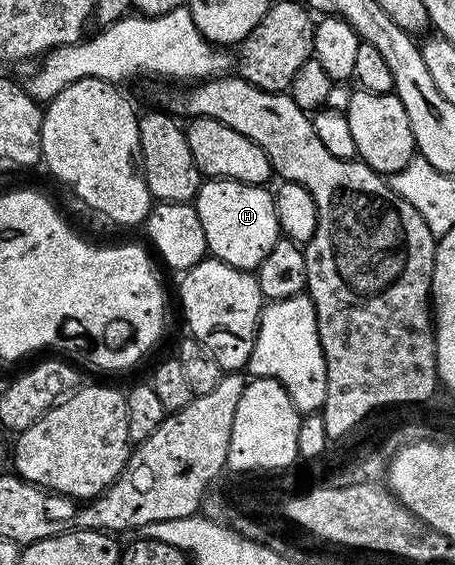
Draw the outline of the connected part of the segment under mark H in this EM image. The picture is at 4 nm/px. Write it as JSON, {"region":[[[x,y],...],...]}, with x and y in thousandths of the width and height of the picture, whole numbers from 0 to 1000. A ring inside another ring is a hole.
{"region":[[[453,317],[433,340],[429,366],[446,393],[446,414],[455,414],[459,446],[512,474],[560,478],[596,450],[618,418],[600,340],[571,326]]]}

